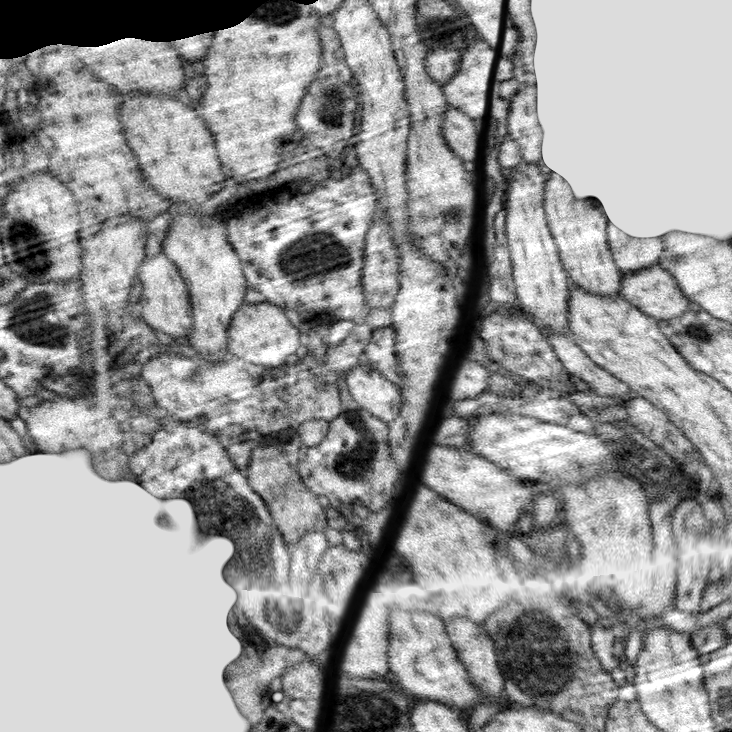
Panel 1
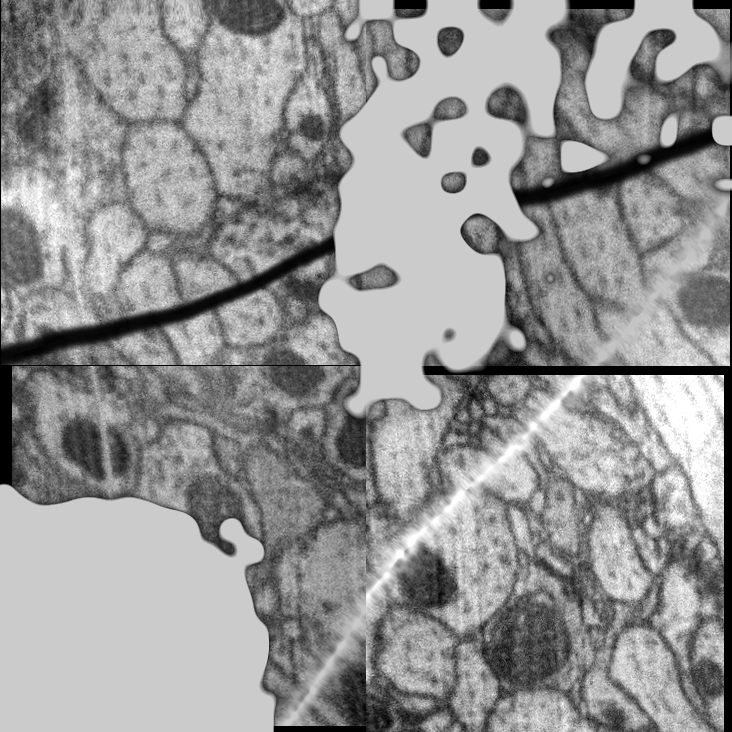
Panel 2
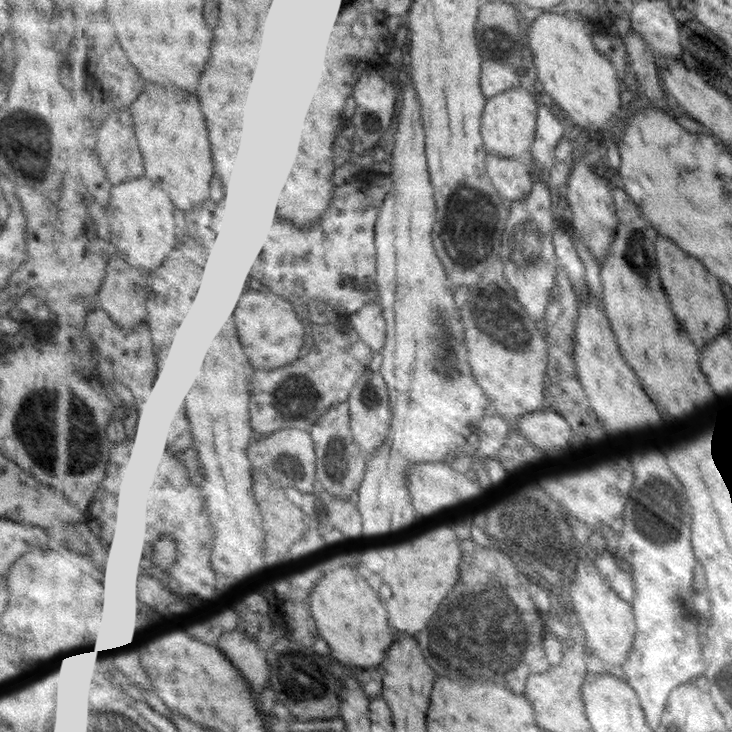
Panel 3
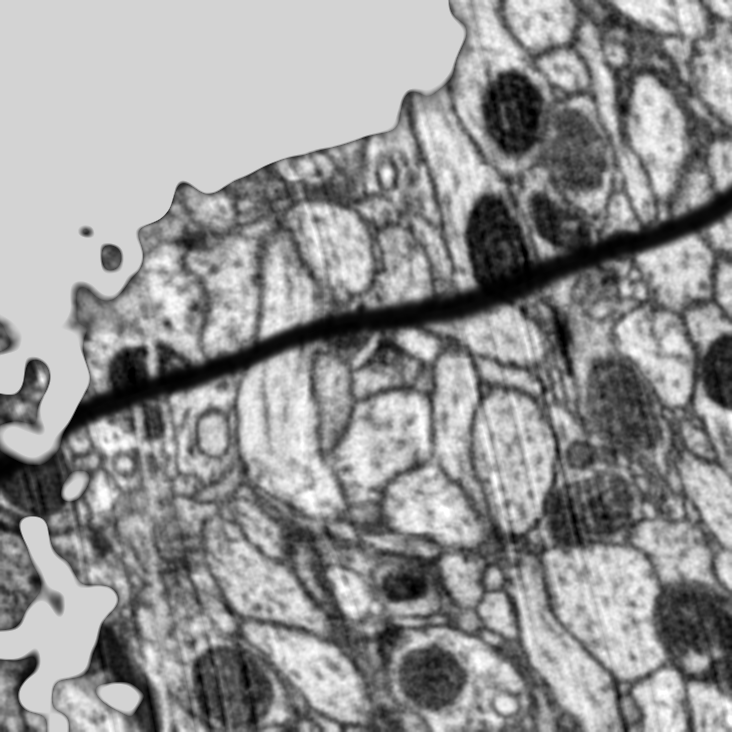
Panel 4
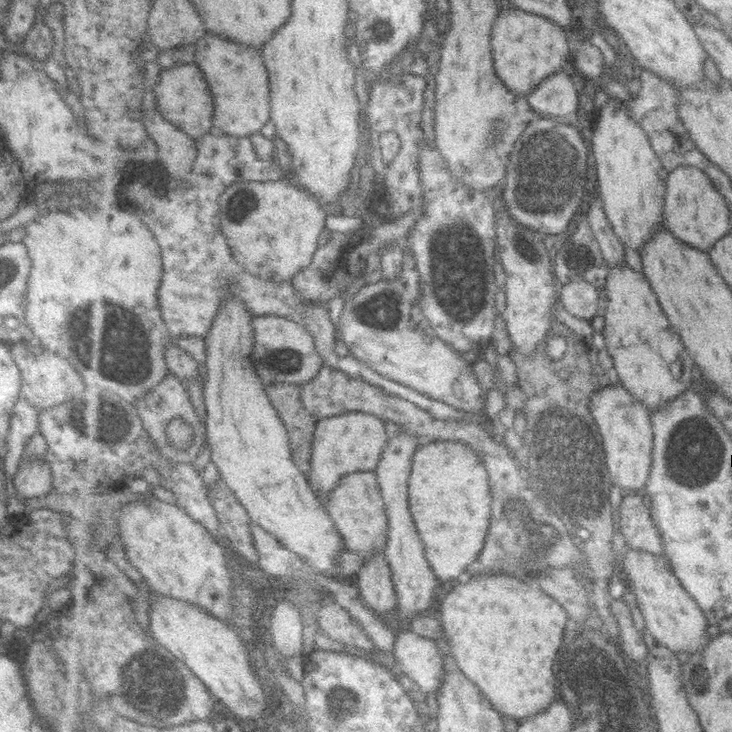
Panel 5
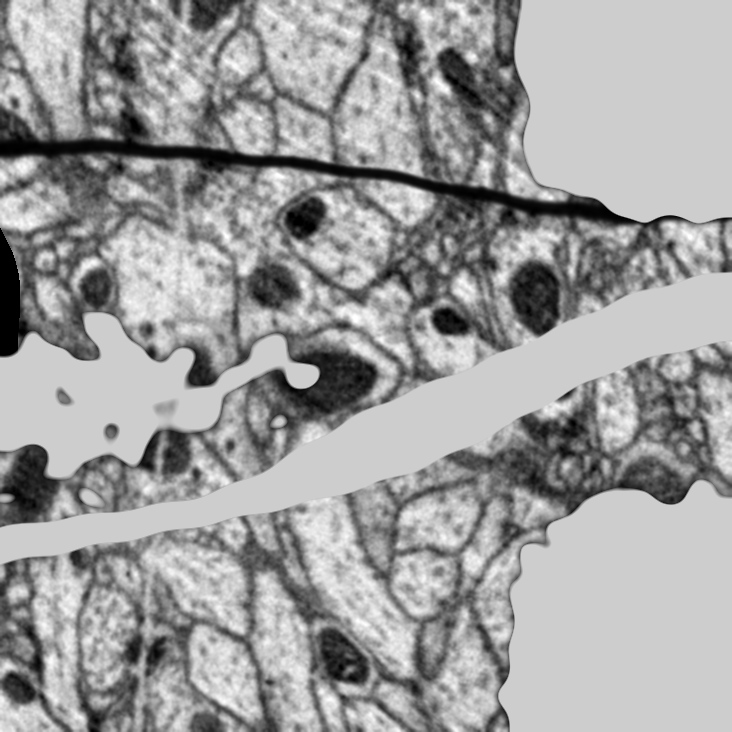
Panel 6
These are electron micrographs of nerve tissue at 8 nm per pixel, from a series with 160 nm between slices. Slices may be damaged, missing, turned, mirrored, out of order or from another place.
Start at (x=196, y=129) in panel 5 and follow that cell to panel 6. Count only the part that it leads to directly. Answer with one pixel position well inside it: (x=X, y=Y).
(x=250, y=126)

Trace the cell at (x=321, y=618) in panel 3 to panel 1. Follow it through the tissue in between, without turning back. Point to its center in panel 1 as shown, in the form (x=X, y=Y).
(x=427, y=664)

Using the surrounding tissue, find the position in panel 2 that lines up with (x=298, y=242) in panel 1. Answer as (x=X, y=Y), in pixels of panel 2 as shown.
(x=284, y=244)

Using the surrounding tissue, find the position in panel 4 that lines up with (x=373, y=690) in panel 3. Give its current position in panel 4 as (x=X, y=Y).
(x=480, y=582)

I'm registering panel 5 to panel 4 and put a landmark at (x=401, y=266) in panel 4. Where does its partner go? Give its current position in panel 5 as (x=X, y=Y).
(x=344, y=244)

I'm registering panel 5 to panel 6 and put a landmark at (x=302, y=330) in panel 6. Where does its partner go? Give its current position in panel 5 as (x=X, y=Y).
(x=232, y=317)

